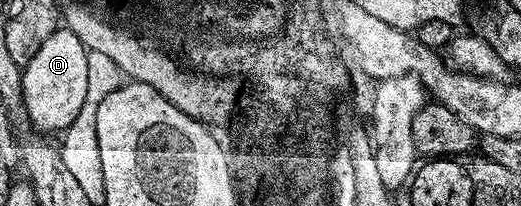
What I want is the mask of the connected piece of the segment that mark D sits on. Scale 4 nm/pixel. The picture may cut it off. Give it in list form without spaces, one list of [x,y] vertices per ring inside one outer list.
[[[59,29],[40,45],[40,50],[28,65],[22,68],[22,96],[26,106],[26,117],[31,127],[38,133],[65,131],[72,121],[76,121],[76,113],[80,113],[80,105],[84,105],[84,97],[88,97],[88,48],[77,30]]]

